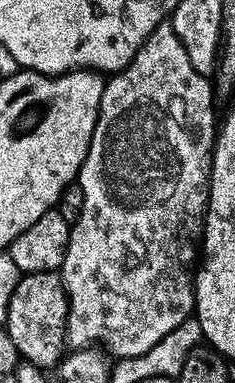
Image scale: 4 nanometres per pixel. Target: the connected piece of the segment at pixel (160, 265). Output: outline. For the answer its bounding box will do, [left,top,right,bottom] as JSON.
[59,23,219,358]

